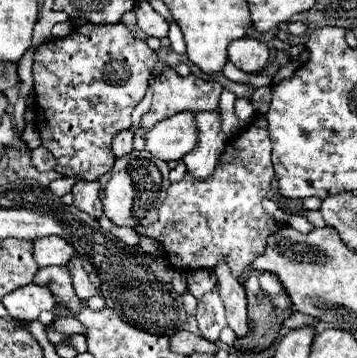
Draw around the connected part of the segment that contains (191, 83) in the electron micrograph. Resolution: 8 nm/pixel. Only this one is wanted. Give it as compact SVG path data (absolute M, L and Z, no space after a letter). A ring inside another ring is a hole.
M164 68L160 76L156 76L152 80L152 88L154 88L154 98L152 98L152 108L142 116L140 120L140 130L136 132L134 136L134 148L140 150L146 146L146 132L160 120L164 118L170 118L178 112L184 112L184 110L190 110L190 112L204 112L204 110L216 110L218 108L218 100L220 100L220 92L222 92L222 86L216 82L216 80L202 80L194 74L190 76L180 76L174 72L174 68Z

